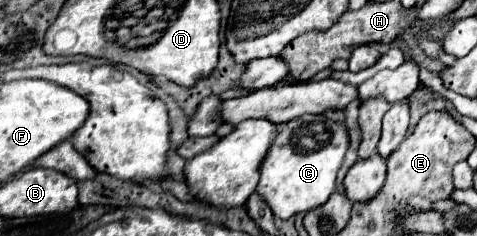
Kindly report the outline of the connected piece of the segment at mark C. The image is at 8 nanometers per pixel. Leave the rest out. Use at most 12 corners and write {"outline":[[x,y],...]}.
{"outline":[[323,114],[283,124],[257,192],[287,220],[335,192],[349,134]]}

